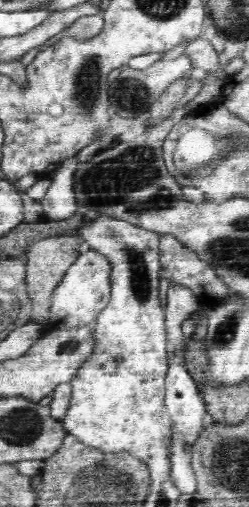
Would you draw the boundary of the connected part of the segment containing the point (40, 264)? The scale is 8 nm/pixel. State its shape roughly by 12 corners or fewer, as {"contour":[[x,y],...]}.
{"contour":[[77,235],[26,249],[32,320],[48,323],[50,299],[80,257]]}

